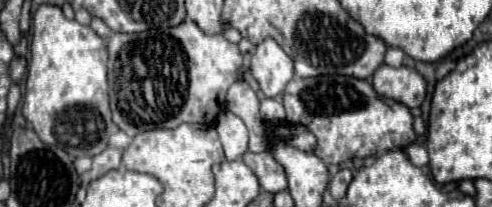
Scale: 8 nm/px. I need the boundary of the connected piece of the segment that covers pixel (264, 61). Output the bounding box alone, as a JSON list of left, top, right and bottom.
[251,38,295,96]

